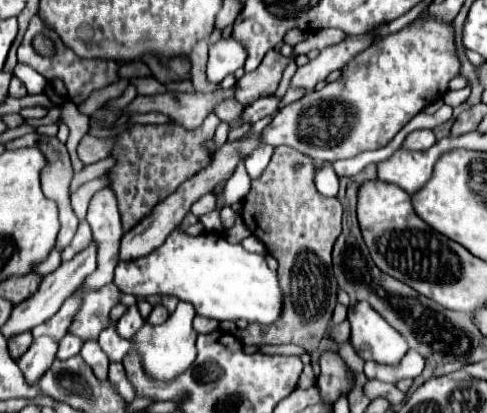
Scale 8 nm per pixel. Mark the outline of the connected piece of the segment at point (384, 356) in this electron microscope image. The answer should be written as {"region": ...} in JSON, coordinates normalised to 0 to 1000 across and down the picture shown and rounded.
{"region":[[[749,729],[721,738],[713,772],[721,787],[717,826],[749,874],[807,884],[819,879],[840,845],[828,811],[807,801],[807,792],[799,792],[799,782],[791,782],[791,772],[782,772],[782,763],[774,763],[774,753]]]}

